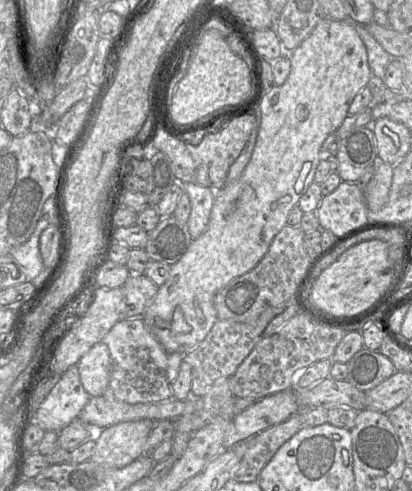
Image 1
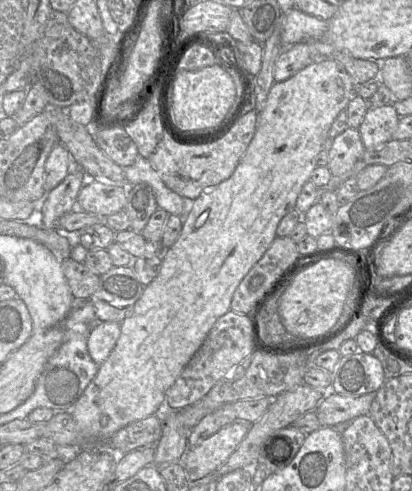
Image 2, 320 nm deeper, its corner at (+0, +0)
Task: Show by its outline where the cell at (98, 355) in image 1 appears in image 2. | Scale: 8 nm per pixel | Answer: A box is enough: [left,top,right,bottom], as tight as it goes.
[87,322,120,365]

